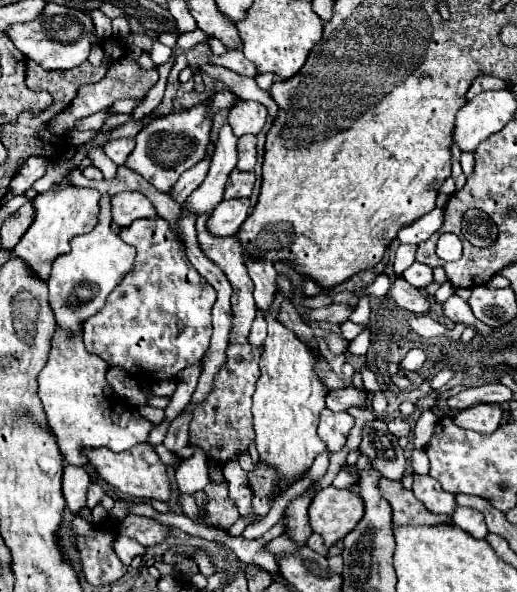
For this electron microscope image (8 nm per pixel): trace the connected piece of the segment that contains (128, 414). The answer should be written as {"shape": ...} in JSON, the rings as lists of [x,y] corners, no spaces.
{"shape":[[[57,330],[51,336],[51,352],[47,358],[45,368],[39,372],[39,398],[43,402],[49,426],[57,438],[57,446],[65,460],[75,466],[85,466],[89,460],[83,458],[83,450],[89,448],[109,448],[113,452],[123,452],[133,448],[139,442],[145,442],[149,436],[149,430],[153,428],[151,422],[147,422],[143,416],[139,416],[137,408],[129,408],[119,396],[115,396],[113,388],[107,384],[107,374],[109,364],[105,360],[99,360],[99,356],[89,354],[83,346],[81,332],[71,334],[67,330]]]}

